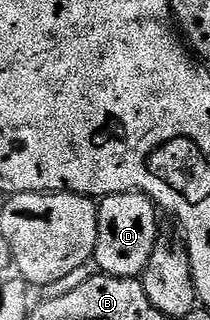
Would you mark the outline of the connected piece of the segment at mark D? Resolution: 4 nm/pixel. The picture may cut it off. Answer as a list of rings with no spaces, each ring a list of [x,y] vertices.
[[[138,191],[106,195],[98,202],[96,253],[93,261],[105,275],[120,279],[138,278],[145,271],[155,247],[159,209],[153,199]]]

